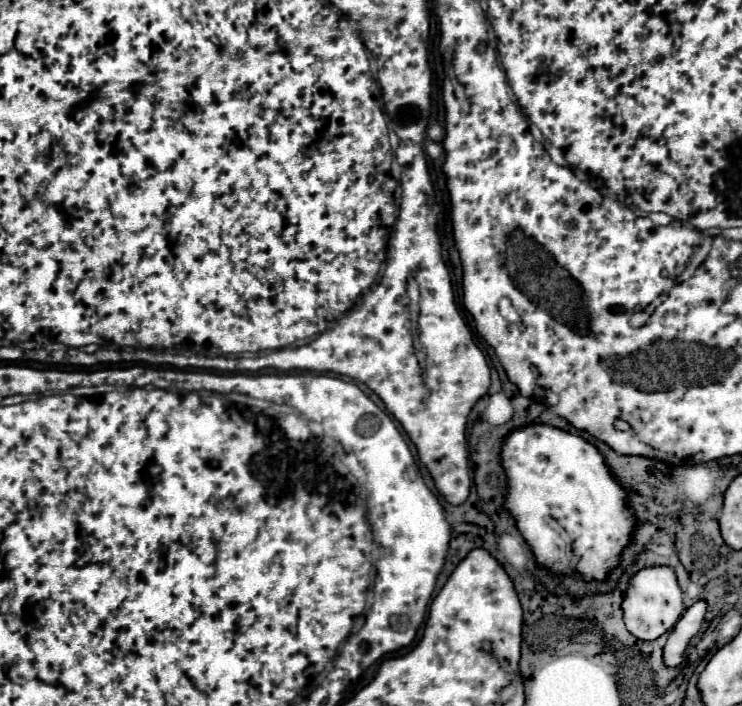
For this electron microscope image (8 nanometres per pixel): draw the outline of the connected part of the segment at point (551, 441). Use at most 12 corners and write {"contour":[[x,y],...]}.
{"contour":[[504,439],[506,509],[538,565],[606,579],[636,517],[598,449]]}

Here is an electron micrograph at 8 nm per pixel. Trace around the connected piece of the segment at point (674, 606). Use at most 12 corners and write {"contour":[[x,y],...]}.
{"contour":[[642,567],[622,599],[626,629],[658,639],[684,611],[672,567]]}

